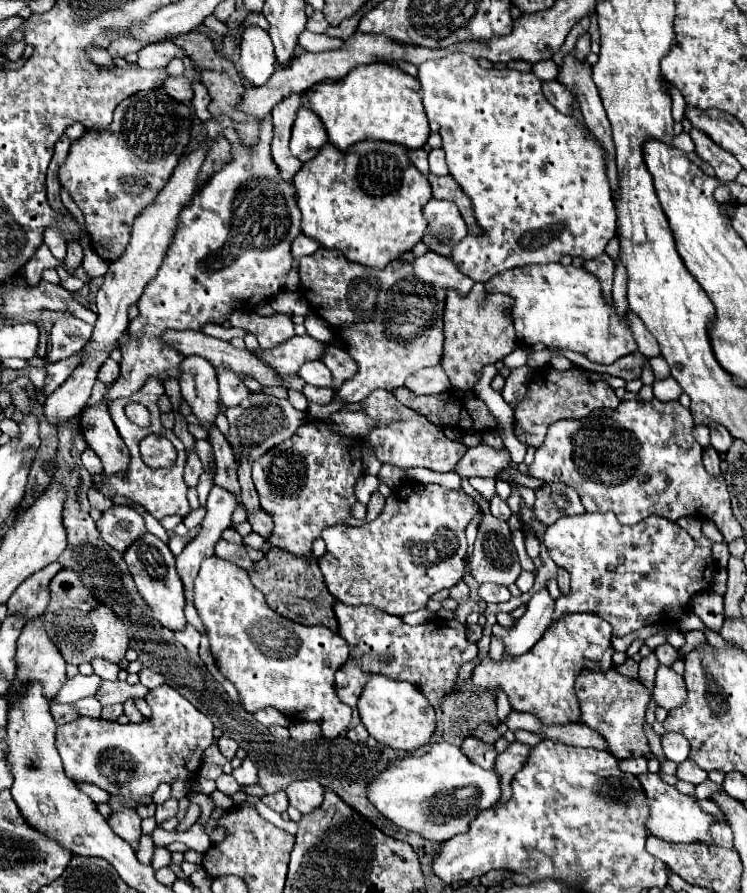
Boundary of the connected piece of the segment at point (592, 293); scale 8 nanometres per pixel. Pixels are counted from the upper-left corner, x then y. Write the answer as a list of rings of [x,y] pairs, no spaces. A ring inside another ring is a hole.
[[[561,262],[521,266],[493,276],[485,288],[487,292],[503,292],[515,298],[511,314],[517,338],[523,346],[541,342],[553,350],[569,348],[597,364],[613,364],[615,360],[637,352],[629,318],[619,318],[613,302],[605,300],[597,278],[583,266],[563,266]]]

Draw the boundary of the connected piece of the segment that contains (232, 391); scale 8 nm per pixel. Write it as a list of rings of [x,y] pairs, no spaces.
[[[217,370],[219,380],[219,396],[225,406],[239,406],[243,398],[249,398],[251,390],[243,384],[243,380],[233,374],[233,370]]]

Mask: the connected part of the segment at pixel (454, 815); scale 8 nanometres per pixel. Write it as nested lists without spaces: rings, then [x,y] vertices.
[[[437,742],[423,756],[395,760],[369,784],[367,796],[377,810],[397,826],[417,832],[431,842],[445,842],[465,832],[481,810],[499,802],[501,778],[495,770],[485,770],[469,762],[459,746]]]

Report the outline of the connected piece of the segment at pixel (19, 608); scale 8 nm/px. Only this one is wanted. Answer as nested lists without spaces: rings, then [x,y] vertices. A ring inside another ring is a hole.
[[[51,562],[49,566],[37,570],[29,576],[9,598],[7,608],[9,614],[23,614],[25,620],[33,620],[43,614],[49,604],[49,582],[61,570],[59,562]]]

